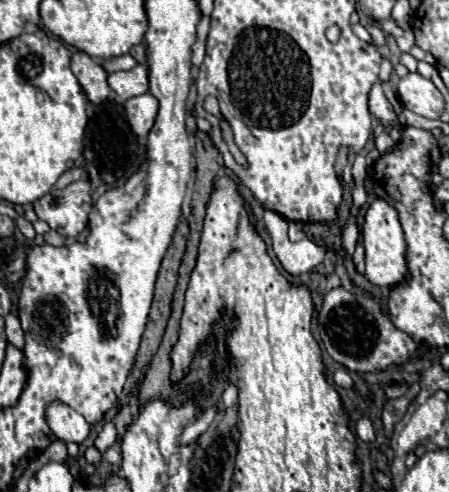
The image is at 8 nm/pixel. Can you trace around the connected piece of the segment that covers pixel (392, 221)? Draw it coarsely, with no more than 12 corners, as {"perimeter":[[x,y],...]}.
{"perimeter":[[373,200],[361,228],[365,276],[405,278],[405,236],[395,208]]}

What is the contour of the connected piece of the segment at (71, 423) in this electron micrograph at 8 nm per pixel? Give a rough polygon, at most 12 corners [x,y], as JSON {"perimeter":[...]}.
{"perimeter":[[51,402],[47,422],[63,442],[81,444],[91,424],[61,402]]}

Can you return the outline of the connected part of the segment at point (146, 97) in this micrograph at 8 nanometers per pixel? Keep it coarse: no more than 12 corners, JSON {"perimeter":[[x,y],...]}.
{"perimeter":[[147,92],[125,102],[131,132],[147,136],[157,100]]}

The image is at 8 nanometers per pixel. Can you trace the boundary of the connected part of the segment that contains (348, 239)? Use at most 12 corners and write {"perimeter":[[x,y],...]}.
{"perimeter":[[356,223],[343,230],[343,245],[350,258],[360,235]]}

